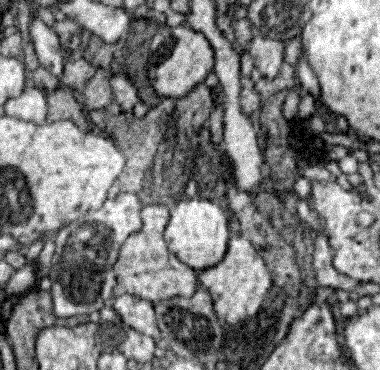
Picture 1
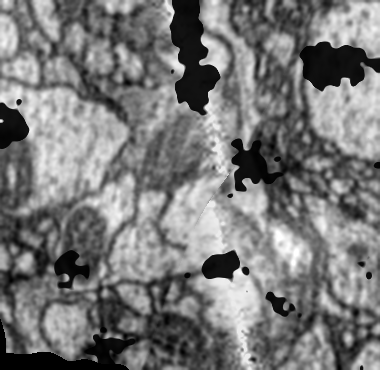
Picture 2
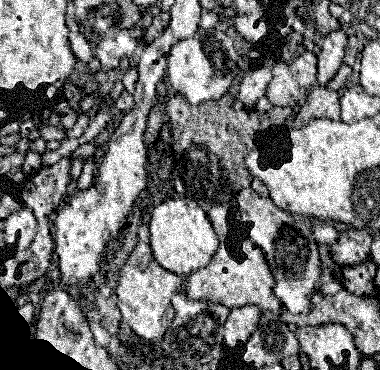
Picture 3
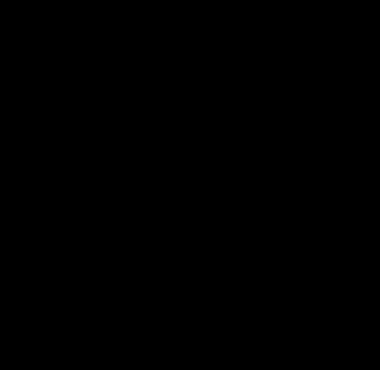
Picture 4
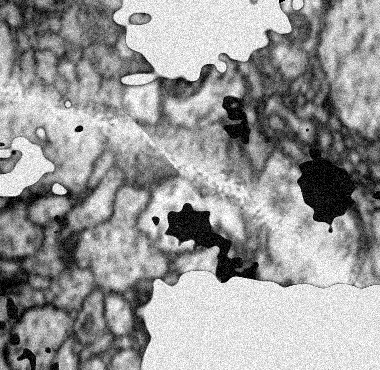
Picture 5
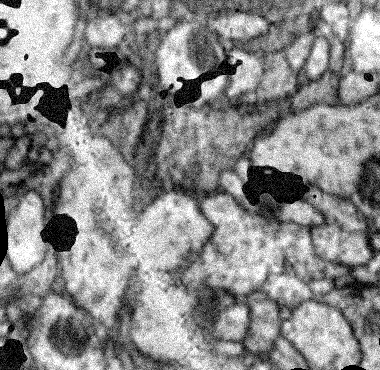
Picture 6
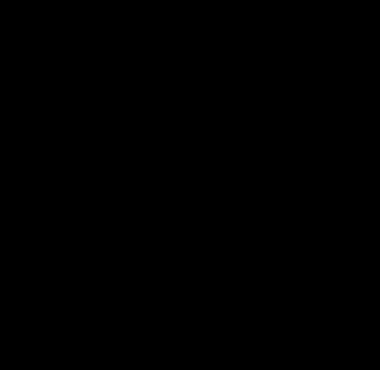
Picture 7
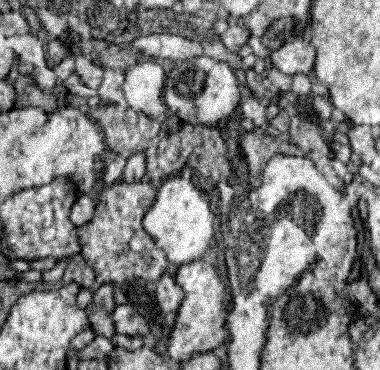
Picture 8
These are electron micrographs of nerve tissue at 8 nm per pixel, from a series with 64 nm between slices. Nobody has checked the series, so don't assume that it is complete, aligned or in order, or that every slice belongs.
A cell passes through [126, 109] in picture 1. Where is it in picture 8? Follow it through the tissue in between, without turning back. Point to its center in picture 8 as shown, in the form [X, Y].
[144, 86]

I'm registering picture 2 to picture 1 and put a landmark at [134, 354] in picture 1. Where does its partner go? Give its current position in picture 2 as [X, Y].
[132, 331]

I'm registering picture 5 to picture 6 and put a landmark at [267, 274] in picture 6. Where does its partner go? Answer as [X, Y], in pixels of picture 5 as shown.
[90, 267]

